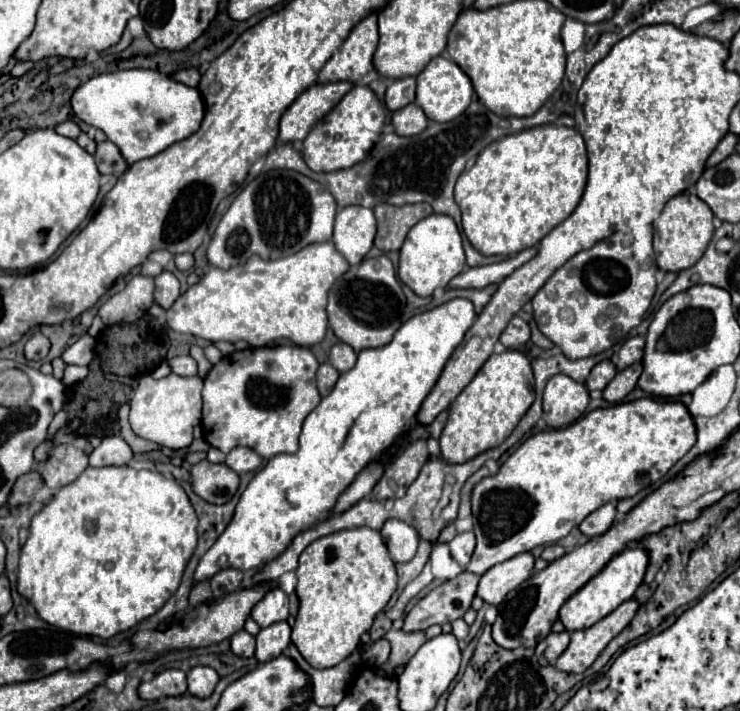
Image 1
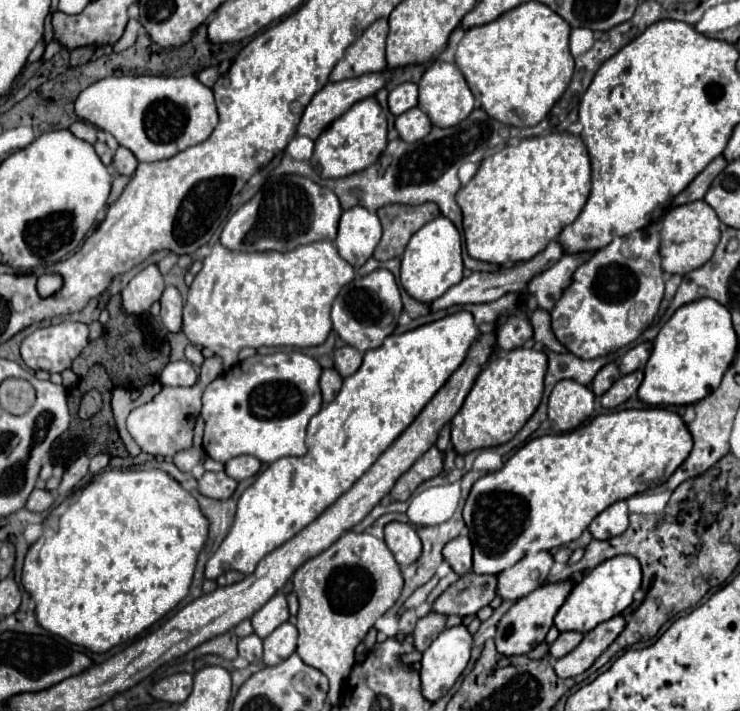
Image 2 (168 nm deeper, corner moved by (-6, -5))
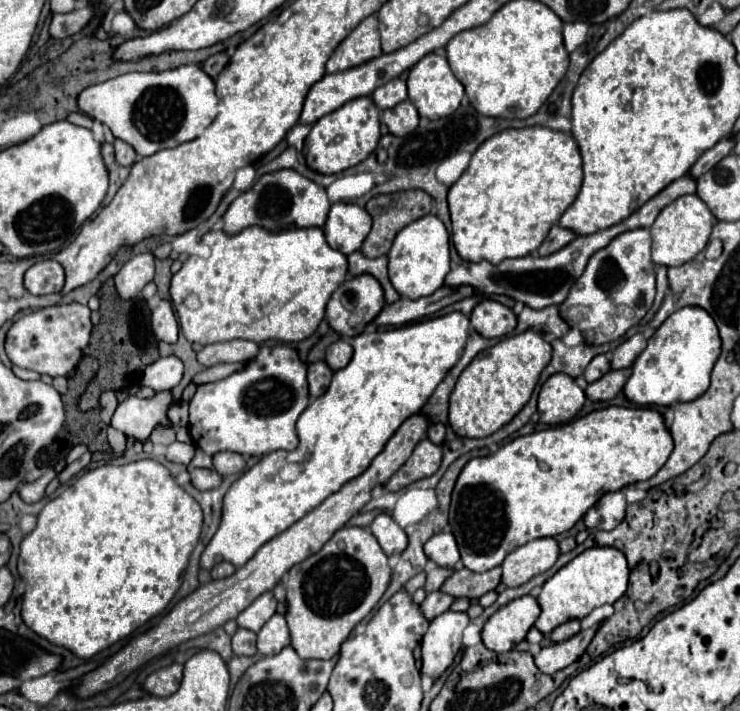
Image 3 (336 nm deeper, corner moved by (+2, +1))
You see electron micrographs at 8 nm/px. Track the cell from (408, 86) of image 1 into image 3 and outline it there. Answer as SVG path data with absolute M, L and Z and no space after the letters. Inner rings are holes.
M392 79L372 93L372 99L378 109L390 109L390 107L398 105L400 101L404 101L406 97L408 97L406 83L402 79Z

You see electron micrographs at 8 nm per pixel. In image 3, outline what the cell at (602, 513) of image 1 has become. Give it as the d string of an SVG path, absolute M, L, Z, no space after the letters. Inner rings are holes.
M610 491L600 501L588 509L584 515L584 523L588 529L614 529L626 515L626 495L624 491Z

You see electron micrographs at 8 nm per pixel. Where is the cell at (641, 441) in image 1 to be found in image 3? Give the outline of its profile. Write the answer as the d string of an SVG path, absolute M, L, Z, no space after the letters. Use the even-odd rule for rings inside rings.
M612 405L570 423L516 437L496 453L470 459L460 471L450 503L450 527L464 567L478 573L488 571L498 567L508 553L532 539L570 531L604 493L654 477L668 459L668 453L672 453L672 437L658 411L649 407Z

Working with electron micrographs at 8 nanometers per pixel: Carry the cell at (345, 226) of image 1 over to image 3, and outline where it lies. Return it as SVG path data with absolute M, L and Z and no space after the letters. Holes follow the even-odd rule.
M334 203L330 207L324 235L332 249L350 255L360 249L364 237L370 233L372 219L366 209L356 203Z

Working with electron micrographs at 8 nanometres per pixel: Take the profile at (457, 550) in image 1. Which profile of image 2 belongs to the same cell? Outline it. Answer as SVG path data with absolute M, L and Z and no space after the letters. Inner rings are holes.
M468 537L452 539L444 547L442 555L458 575L464 575L464 573L468 573L472 569L472 543L470 543Z

